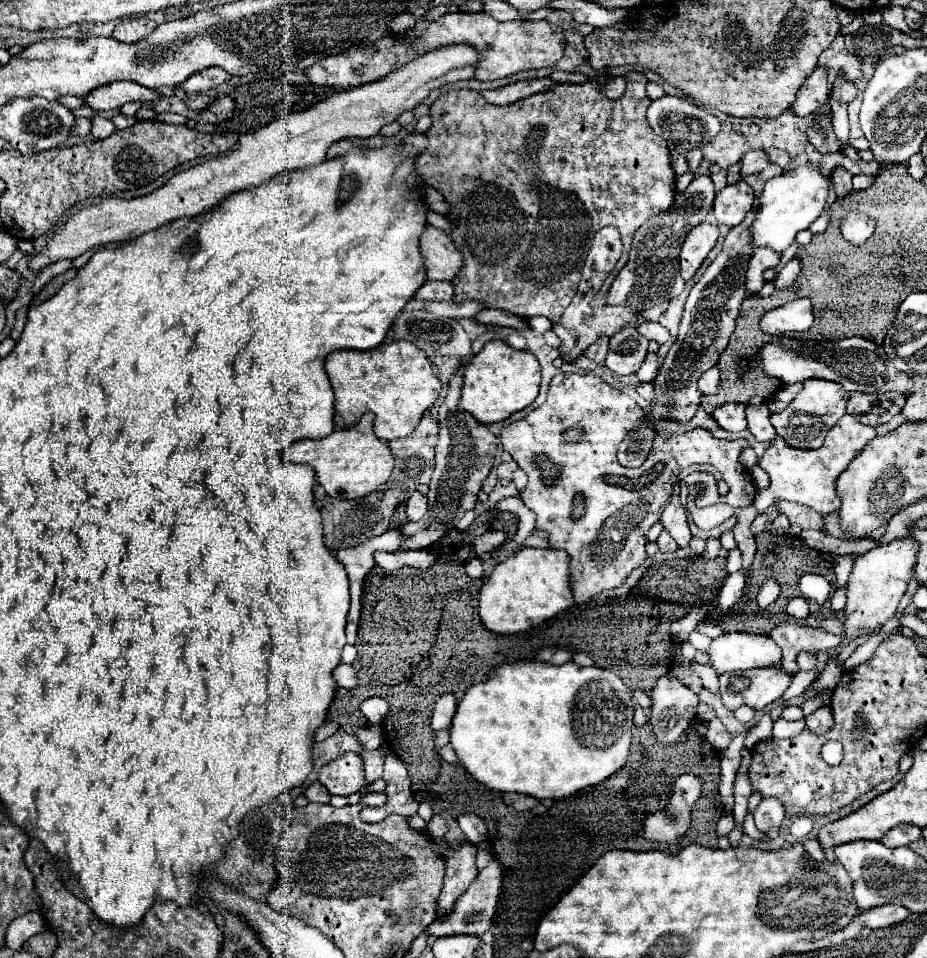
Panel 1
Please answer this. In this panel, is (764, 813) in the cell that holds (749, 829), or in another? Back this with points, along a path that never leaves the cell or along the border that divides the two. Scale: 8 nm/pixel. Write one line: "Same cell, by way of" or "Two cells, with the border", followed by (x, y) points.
Two cells, with the border (752, 812), (754, 815), (756, 827), (758, 827), (760, 831), (765, 832)

